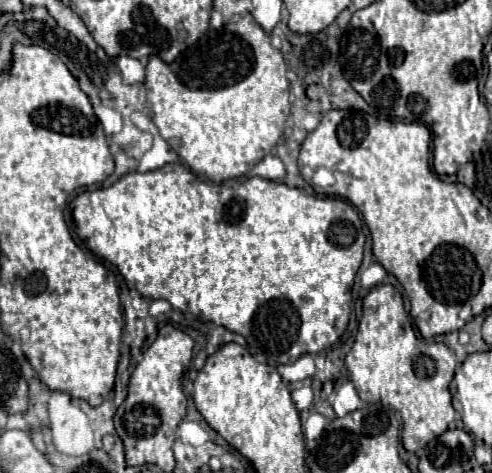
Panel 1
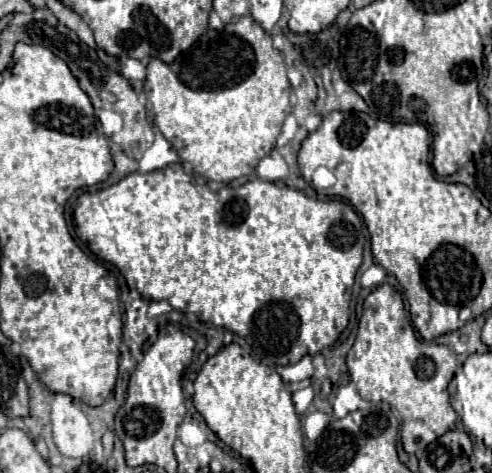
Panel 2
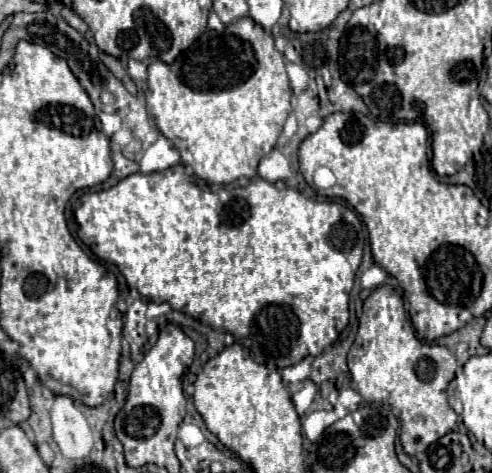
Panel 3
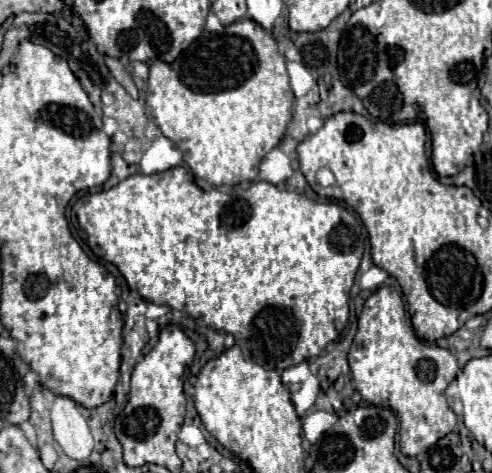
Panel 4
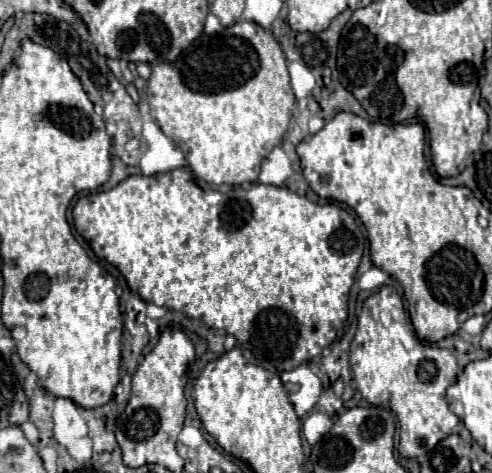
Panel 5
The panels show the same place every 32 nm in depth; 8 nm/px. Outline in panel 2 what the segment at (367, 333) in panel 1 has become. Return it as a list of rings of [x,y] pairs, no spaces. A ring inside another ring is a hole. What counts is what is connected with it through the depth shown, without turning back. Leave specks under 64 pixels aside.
[[[380,284],[364,300],[364,314],[358,324],[358,334],[352,350],[346,356],[346,366],[352,382],[362,400],[368,402],[388,402],[402,414],[402,446],[408,454],[424,450],[432,440],[448,432],[456,420],[456,412],[450,406],[448,384],[454,376],[454,352],[444,344],[426,342],[416,336],[410,316],[404,310],[402,296],[390,284]]]

